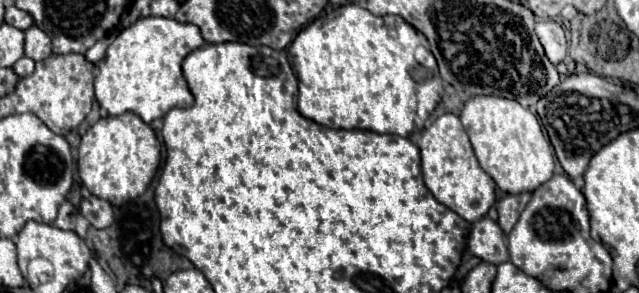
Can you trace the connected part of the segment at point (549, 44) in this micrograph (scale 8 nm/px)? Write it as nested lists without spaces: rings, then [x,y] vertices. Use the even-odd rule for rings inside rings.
[[[542,20],[536,24],[536,34],[540,44],[546,50],[548,60],[556,66],[558,62],[564,60],[566,56],[566,38],[564,38],[564,30],[558,22],[554,20]]]

